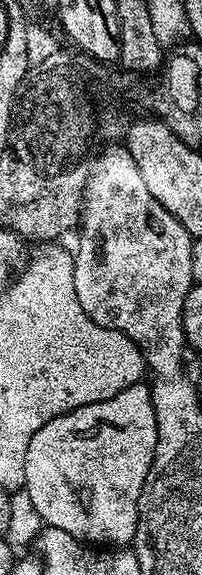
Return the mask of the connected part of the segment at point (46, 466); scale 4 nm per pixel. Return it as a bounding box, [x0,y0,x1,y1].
[24,383,156,546]

